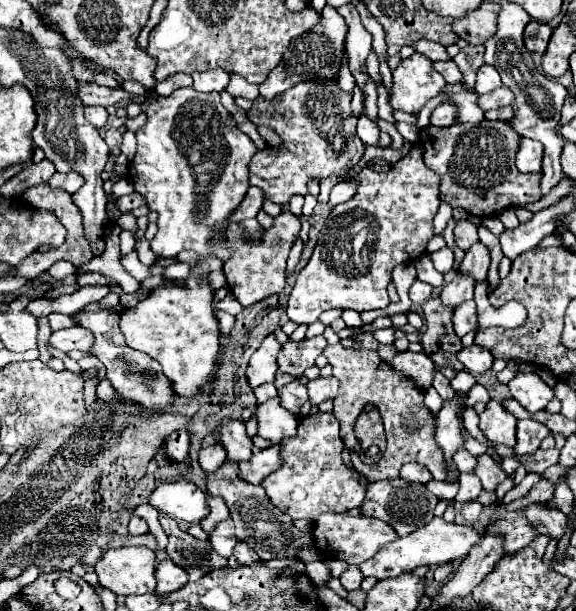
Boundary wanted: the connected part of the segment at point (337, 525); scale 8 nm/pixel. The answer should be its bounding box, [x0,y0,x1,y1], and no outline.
[312,513,398,565]

